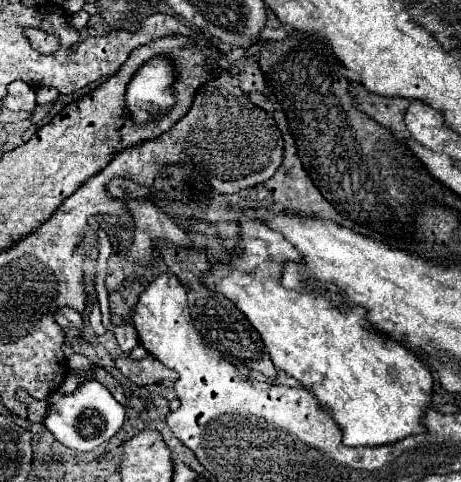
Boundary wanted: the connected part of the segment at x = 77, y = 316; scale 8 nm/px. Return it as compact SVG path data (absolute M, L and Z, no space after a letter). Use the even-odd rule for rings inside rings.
M60 308L56 310L56 322L62 326L62 328L74 328L78 332L84 330L84 320L82 320L82 314L72 310L72 308Z

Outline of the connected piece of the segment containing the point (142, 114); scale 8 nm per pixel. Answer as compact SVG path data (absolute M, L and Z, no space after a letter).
M166 58L146 62L130 80L126 90L126 108L134 120L152 120L168 112L174 104L170 86L174 82L172 64Z

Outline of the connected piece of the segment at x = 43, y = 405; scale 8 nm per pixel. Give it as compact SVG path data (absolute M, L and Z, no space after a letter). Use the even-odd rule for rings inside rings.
M24 390L18 392L18 400L28 404L28 418L32 422L38 422L38 418L44 418L48 414L48 402L46 400L32 400Z

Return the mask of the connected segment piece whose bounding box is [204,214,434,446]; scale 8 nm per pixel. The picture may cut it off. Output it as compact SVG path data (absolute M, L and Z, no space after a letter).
M238 214L240 222L240 248L238 260L230 266L220 264L212 274L204 276L208 288L222 292L232 300L238 310L246 314L250 324L260 332L264 346L276 368L296 378L308 392L312 392L318 404L326 406L332 420L342 430L342 442L346 446L384 446L400 442L414 434L426 434L428 428L422 424L426 412L432 408L432 384L430 370L404 346L378 334L370 328L364 308L334 306L324 296L310 290L286 290L280 286L280 270L286 260L300 260L298 250L288 244L280 232L270 230L262 220L246 214Z

